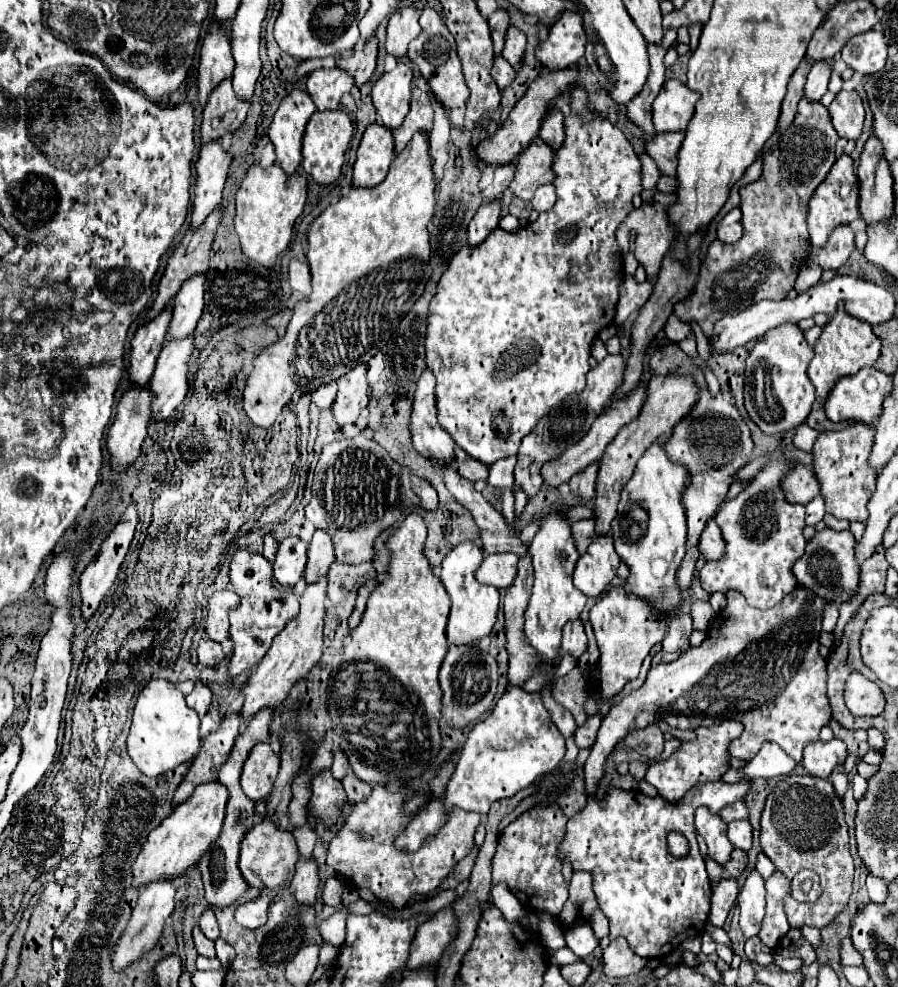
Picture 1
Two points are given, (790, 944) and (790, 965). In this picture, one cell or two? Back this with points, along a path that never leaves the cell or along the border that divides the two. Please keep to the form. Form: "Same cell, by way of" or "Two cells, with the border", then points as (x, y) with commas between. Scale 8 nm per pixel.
Two cells, with the border (775, 946), (777, 953), (780, 953), (780, 956), (785, 956), (788, 958), (798, 958), (798, 960), (802, 962), (802, 966)

